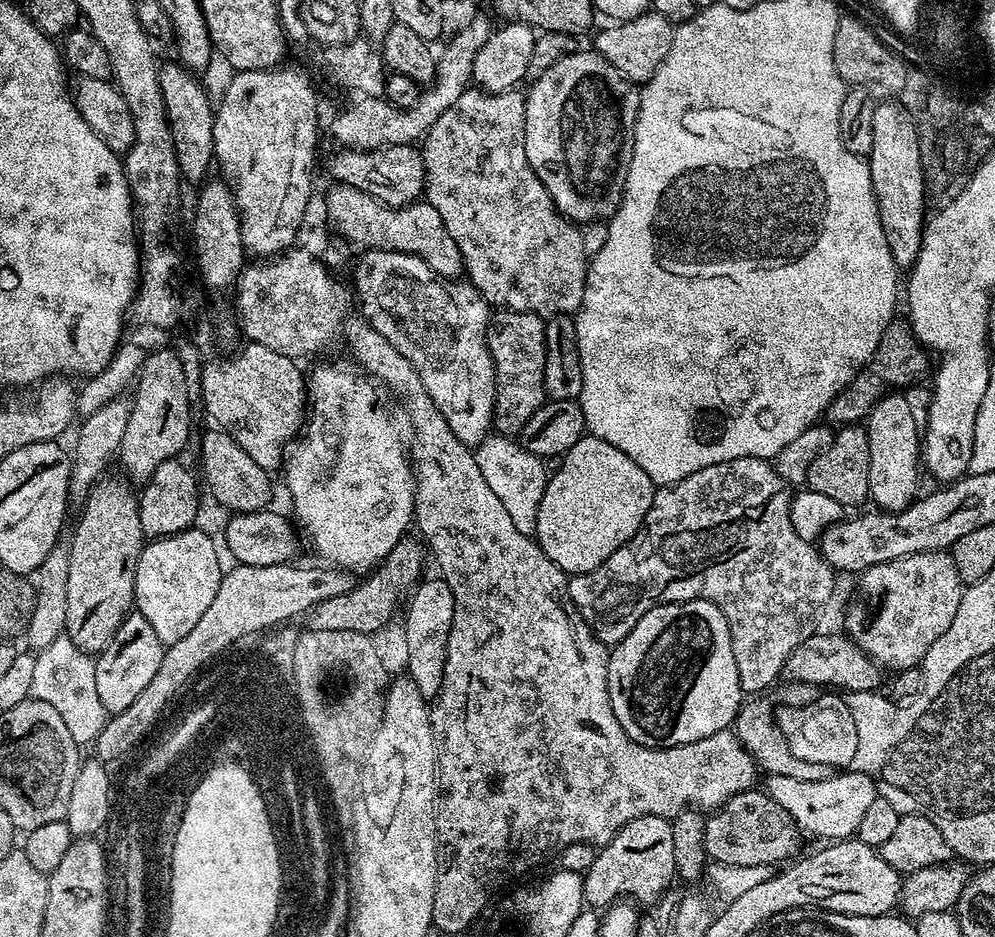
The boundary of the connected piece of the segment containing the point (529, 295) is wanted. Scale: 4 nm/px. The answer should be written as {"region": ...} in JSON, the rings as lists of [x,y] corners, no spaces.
{"region":[[[483,90],[463,92],[422,141],[423,195],[438,210],[448,236],[454,238],[464,259],[467,279],[489,305],[497,304],[495,307],[500,310],[534,312],[547,318],[579,309],[590,260],[587,255],[584,257],[584,236],[580,233],[583,231],[567,216],[560,215],[526,158],[525,99],[520,90],[495,94]]]}

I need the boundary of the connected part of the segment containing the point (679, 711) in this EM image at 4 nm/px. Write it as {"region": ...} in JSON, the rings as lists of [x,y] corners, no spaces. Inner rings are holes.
{"region":[[[687,600],[681,604],[653,606],[611,649],[608,657],[608,689],[614,714],[634,742],[647,748],[673,748],[698,742],[731,729],[732,719],[740,708],[740,679],[734,666],[734,650],[726,618],[708,600]]]}

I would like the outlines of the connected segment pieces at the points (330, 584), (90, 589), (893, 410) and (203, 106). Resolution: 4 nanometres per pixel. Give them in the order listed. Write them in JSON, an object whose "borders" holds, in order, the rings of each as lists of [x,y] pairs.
{"borders":[[[[285,563],[270,566],[233,565],[233,569],[221,577],[218,592],[210,607],[202,614],[197,626],[186,637],[169,645],[171,652],[196,652],[200,660],[212,656],[220,644],[228,644],[228,639],[254,632],[264,626],[291,621],[292,616],[307,613],[326,598],[340,597],[355,588],[357,577],[343,569],[330,566],[300,568]]],[[[101,478],[82,505],[84,513],[68,550],[70,582],[66,582],[66,636],[74,646],[99,654],[118,626],[133,611],[136,598],[136,559],[146,543],[137,493],[120,480]]],[[[886,394],[872,407],[866,417],[868,441],[870,442],[870,486],[868,494],[873,504],[880,510],[909,508],[917,499],[920,488],[920,472],[916,467],[922,464],[922,428],[914,422],[912,407],[904,394]]],[[[179,62],[159,69],[160,89],[164,108],[168,112],[168,125],[174,138],[181,177],[197,186],[209,179],[208,167],[214,164],[214,104],[208,101],[208,92],[195,80],[193,73]]]]}

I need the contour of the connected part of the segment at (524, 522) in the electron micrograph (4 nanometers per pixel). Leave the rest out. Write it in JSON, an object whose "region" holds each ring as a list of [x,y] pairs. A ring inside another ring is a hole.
{"region":[[[492,434],[475,449],[478,470],[482,470],[482,478],[486,478],[486,486],[494,490],[498,502],[506,506],[506,514],[510,514],[514,526],[522,534],[532,536],[538,522],[538,506],[542,502],[542,494],[548,485],[550,472],[541,457],[530,453],[515,439],[503,434]]]}

